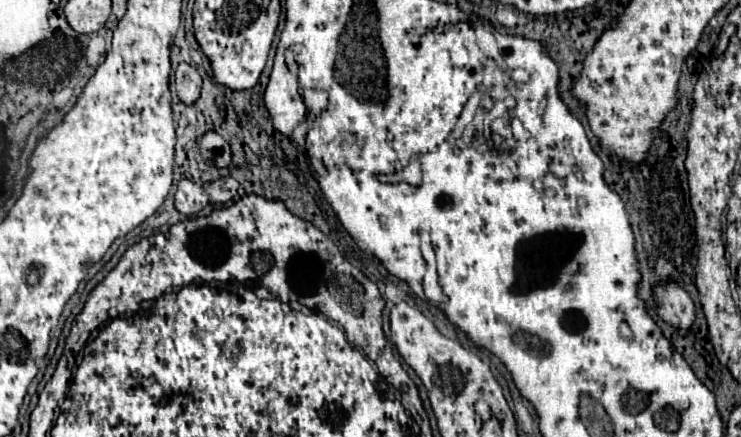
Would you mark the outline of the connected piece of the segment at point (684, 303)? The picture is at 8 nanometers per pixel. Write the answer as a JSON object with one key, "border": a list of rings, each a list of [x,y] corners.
{"border":[[[668,283],[666,287],[656,287],[656,299],[658,315],[666,323],[678,327],[680,333],[686,333],[694,323],[694,303],[690,295],[676,283]]]}

